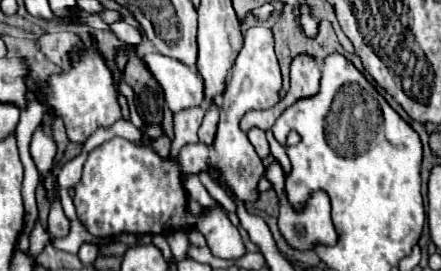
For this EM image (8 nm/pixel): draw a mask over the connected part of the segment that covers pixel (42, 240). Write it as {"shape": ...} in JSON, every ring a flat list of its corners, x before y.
{"shape":[[36,223,36,227,30,231,28,237,30,237,30,249,34,255,38,255,44,249,44,245,50,243,50,235,46,233,46,229,40,223]]}

